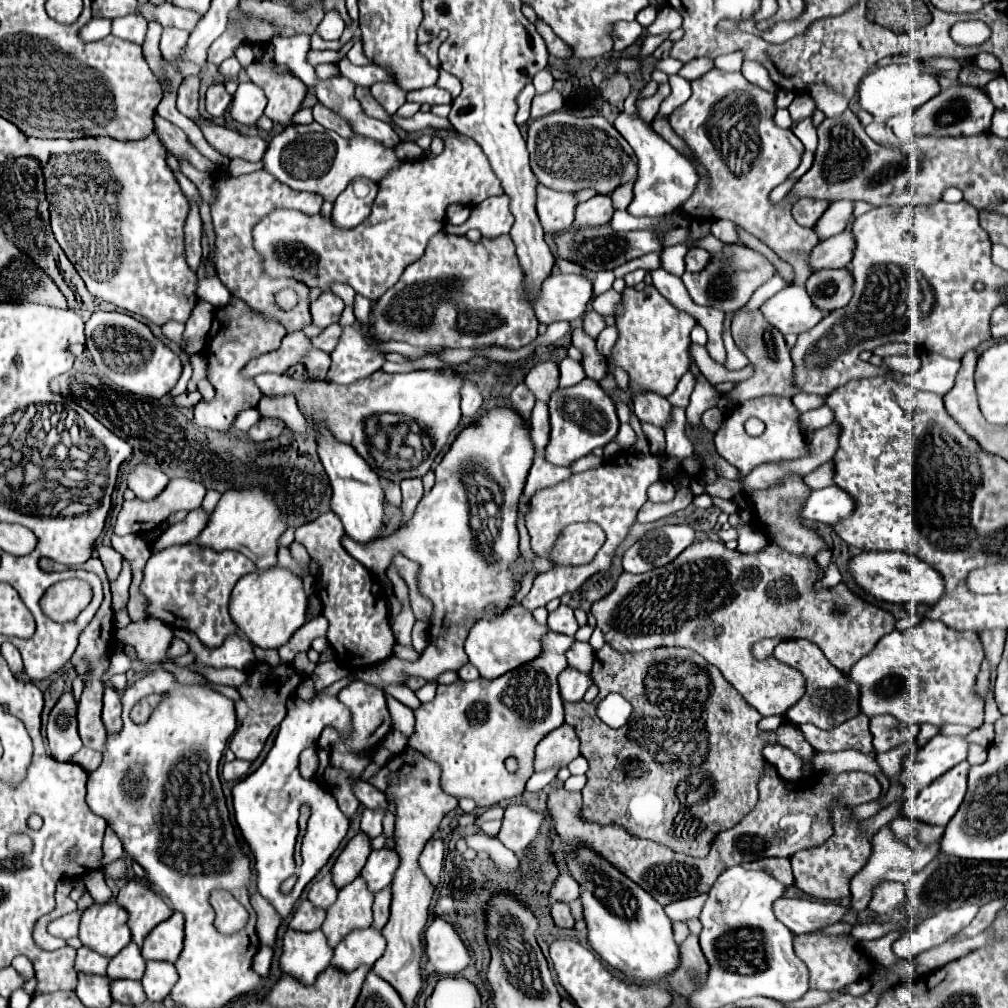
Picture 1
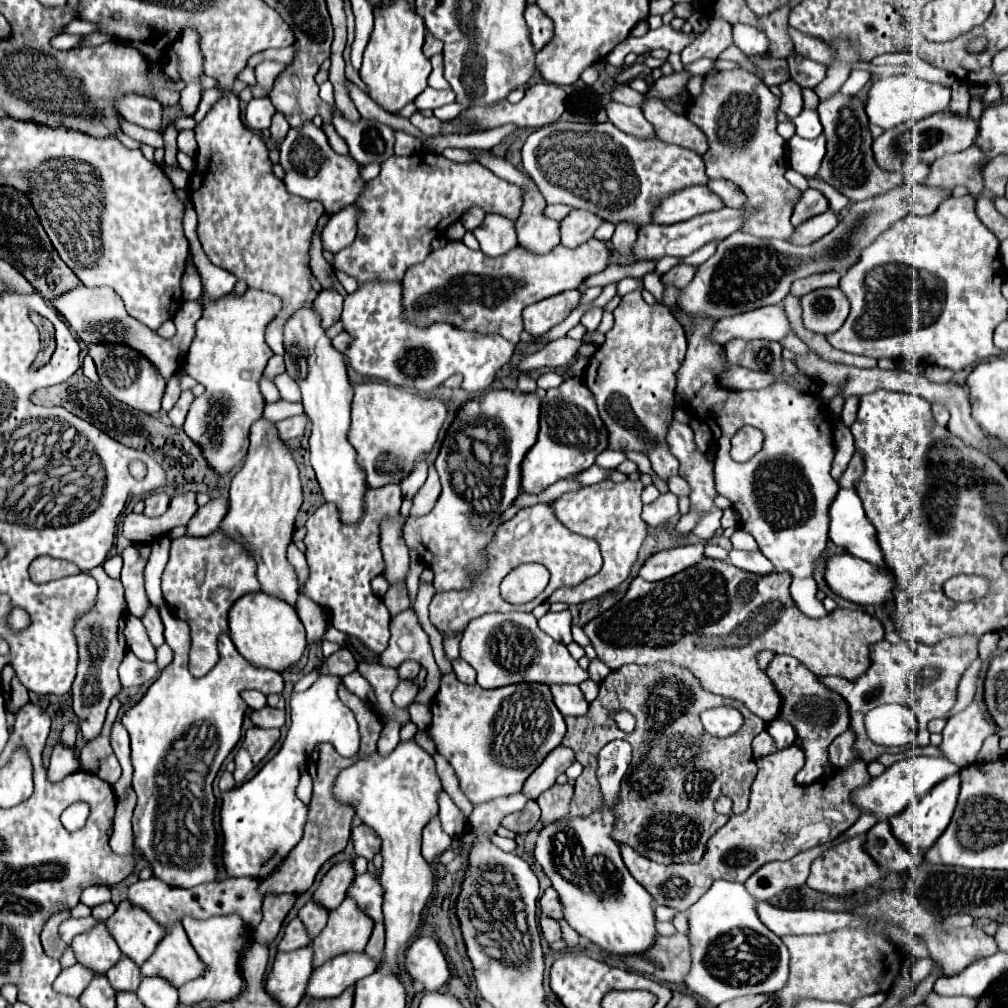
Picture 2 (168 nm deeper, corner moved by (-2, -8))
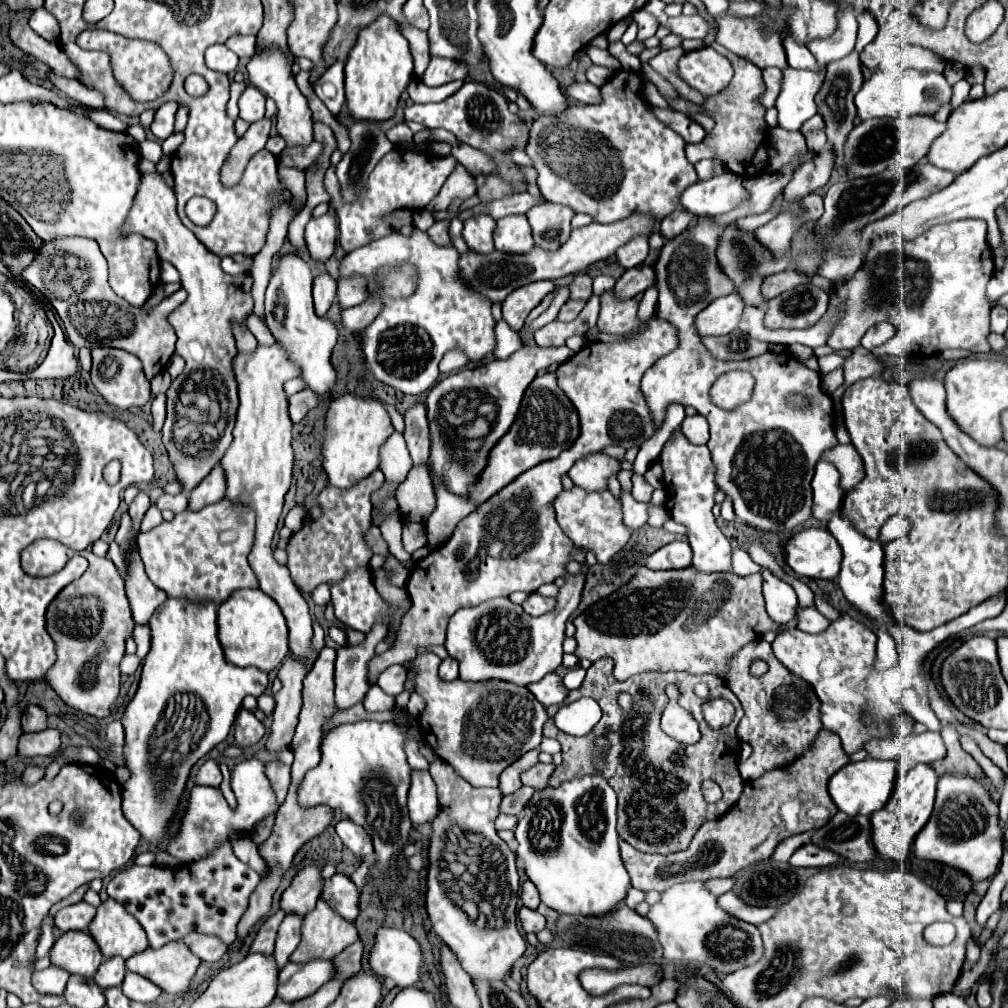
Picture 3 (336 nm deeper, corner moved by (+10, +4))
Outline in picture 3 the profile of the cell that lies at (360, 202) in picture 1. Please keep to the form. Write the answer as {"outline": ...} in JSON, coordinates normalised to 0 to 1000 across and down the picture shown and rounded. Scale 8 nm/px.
{"outline":[[[329,210],[310,216],[304,222],[304,242],[308,254],[315,260],[323,260],[331,250],[333,234],[335,234],[335,220]]]}

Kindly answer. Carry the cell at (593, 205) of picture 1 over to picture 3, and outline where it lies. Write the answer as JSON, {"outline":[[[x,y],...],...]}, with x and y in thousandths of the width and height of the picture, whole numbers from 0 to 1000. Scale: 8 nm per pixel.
{"outline":[[[540,200],[522,210],[524,220],[528,224],[528,234],[532,244],[550,248],[560,242],[565,234],[565,218],[569,210],[563,204]]]}

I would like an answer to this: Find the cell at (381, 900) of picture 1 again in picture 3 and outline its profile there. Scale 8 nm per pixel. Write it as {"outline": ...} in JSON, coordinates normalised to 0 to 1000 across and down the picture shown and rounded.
{"outline":[[[353,933],[351,937],[347,937],[341,944],[337,944],[331,952],[337,958],[333,970],[343,972],[345,968],[351,968],[357,960],[359,960],[359,946],[361,946],[361,935]]]}

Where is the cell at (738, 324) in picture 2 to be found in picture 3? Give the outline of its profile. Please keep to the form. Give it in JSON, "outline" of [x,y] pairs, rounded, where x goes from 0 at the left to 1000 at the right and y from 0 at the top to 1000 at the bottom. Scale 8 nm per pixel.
{"outline":[[[732,290],[708,298],[690,313],[690,325],[694,333],[716,333],[732,327],[740,302]]]}

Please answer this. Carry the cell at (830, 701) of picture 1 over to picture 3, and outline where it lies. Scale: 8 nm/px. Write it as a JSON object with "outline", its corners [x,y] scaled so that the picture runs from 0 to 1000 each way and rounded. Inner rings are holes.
{"outline":[[[756,633],[744,637],[726,653],[722,683],[732,690],[738,702],[738,712],[732,718],[732,730],[746,740],[744,756],[748,758],[744,762],[744,772],[754,772],[758,766],[786,758],[786,754],[794,752],[794,746],[800,746],[802,738],[806,738],[810,728],[815,724],[813,694],[808,683],[794,671],[782,667],[782,663],[770,655],[766,641]],[[750,655],[758,655],[762,659],[760,669],[744,669],[744,659]],[[774,740],[780,740],[780,744],[774,744]]]}

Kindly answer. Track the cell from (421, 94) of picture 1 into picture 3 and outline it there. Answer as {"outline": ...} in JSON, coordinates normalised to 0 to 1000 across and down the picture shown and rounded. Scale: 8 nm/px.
{"outline":[[[429,56],[417,81],[421,81],[423,85],[438,85],[438,83],[444,83],[450,79],[460,79],[460,77],[462,77],[462,65],[460,63],[452,63],[450,60]]]}

